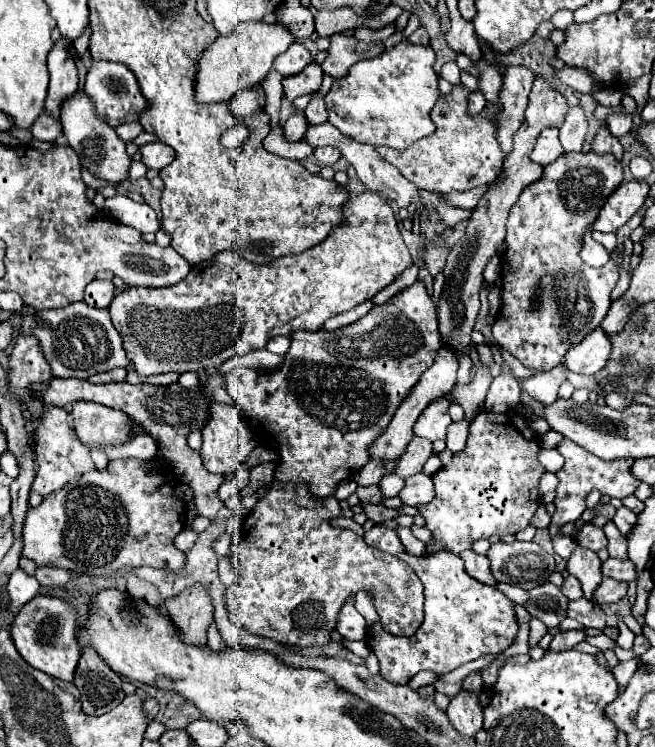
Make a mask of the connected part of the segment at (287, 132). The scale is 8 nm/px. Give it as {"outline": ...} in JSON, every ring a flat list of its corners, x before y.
{"outline":[[296,111,294,115,288,117,288,121,284,123,284,137,288,141,296,141,296,139,302,139,304,131,308,129,308,121,304,119,304,113]]}

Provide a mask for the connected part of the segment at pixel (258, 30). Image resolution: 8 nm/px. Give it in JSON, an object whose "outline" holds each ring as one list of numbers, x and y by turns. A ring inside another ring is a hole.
{"outline":[[246,21,226,37,218,37,196,61,196,103,220,103,244,87,258,85,272,69,274,59,292,45,294,37,278,23,268,25,264,21]]}

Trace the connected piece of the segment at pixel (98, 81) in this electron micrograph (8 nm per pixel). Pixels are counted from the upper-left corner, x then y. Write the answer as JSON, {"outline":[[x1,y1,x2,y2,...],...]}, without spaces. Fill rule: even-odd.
{"outline":[[94,61,86,75,84,93,94,103,94,111,98,119,106,119,110,127,118,127,122,123,134,123,140,119,140,113,148,109,148,103,140,91,140,85,134,77,134,73,122,65,112,61]]}

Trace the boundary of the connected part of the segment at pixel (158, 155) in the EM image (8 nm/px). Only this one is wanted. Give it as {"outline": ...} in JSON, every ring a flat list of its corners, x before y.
{"outline":[[148,143,148,145,142,145,140,147,140,153,142,153,142,163,148,167,148,169,164,169,166,165,170,165,174,161,174,151,172,147,164,145,164,143]]}

